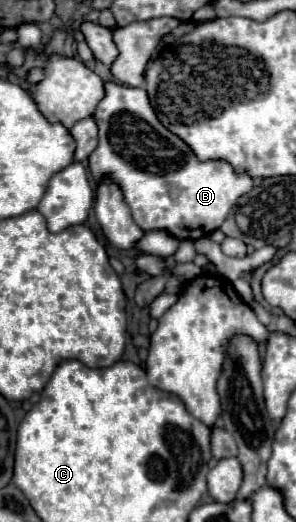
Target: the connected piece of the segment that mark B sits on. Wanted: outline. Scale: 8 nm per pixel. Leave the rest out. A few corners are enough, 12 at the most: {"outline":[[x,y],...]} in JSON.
{"outline":[[105,82],[95,180],[113,176],[141,230],[217,230],[253,188],[201,164],[143,88]]}

